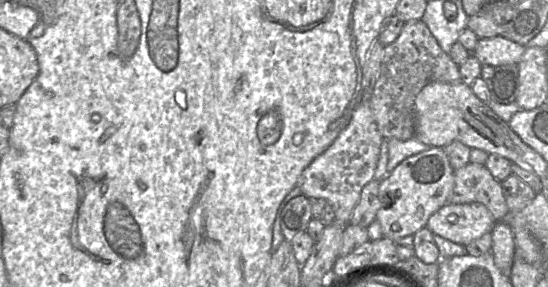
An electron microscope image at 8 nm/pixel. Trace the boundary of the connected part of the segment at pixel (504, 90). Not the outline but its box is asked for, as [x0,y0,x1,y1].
[480,64,518,104]

